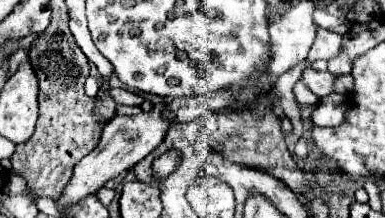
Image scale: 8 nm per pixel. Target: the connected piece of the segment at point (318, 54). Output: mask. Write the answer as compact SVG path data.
M319 29L317 37L315 37L315 43L309 51L309 57L307 61L313 63L313 61L319 61L319 59L333 59L337 57L337 53L341 53L341 35L337 33L331 33L327 29Z

